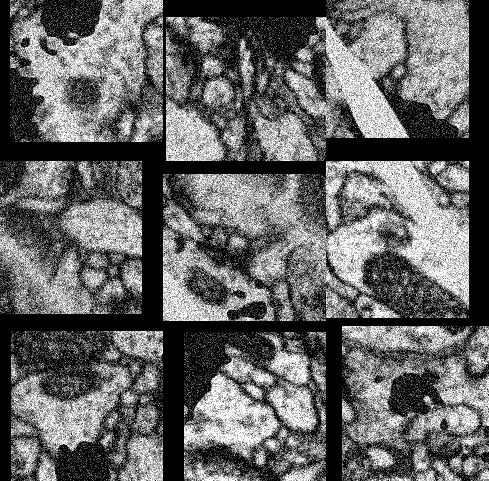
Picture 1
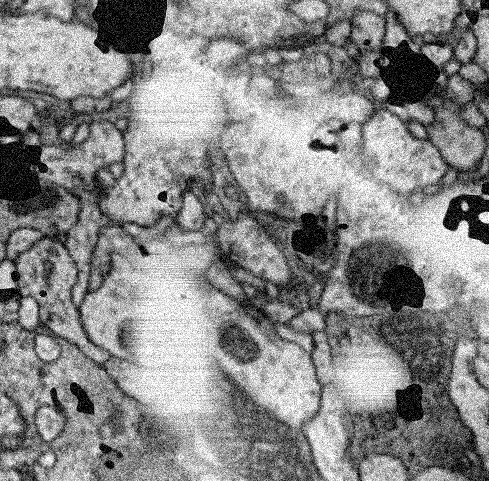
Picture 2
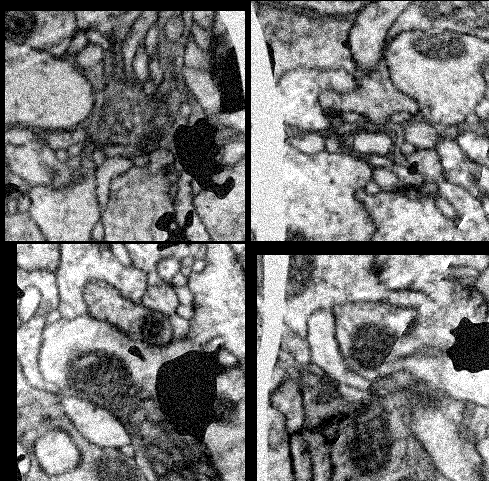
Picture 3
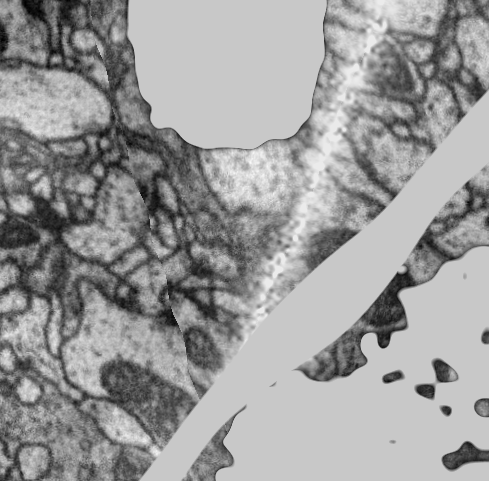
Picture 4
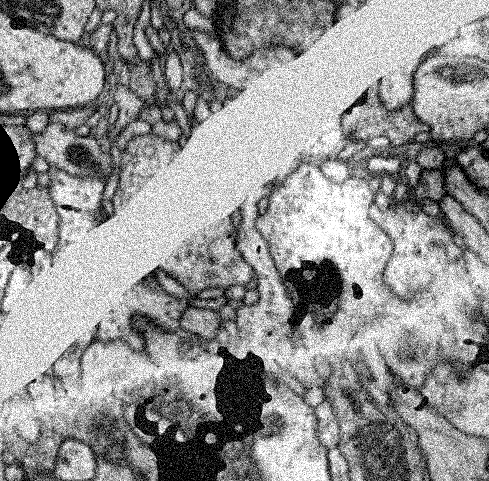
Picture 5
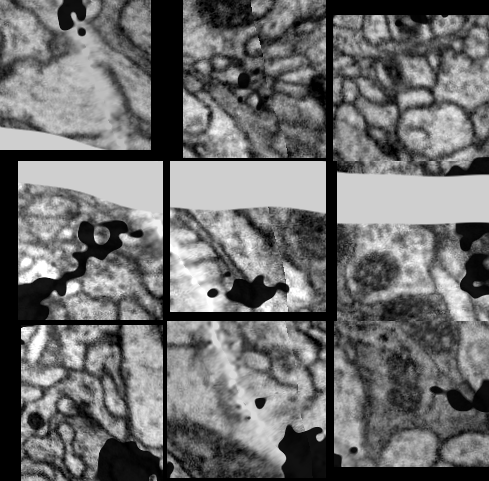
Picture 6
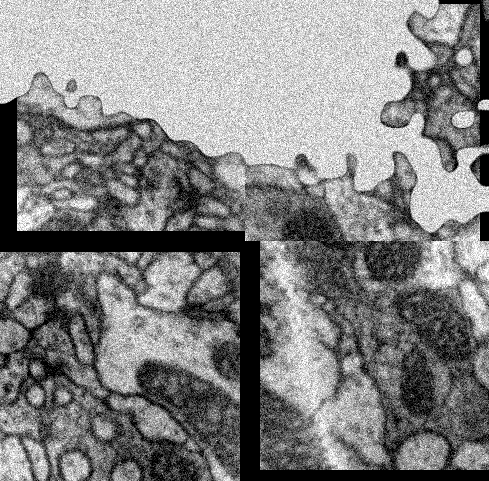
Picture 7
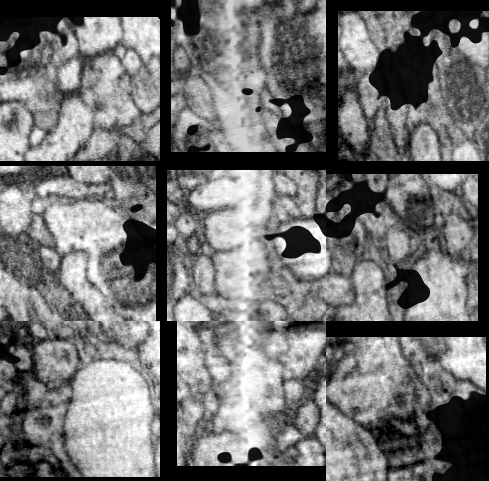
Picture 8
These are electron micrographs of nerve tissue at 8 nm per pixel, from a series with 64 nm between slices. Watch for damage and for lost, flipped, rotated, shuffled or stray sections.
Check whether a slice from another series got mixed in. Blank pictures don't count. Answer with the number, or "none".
8

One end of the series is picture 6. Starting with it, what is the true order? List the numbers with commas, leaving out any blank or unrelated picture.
6, 7, 4, 2, 1, 3, 5

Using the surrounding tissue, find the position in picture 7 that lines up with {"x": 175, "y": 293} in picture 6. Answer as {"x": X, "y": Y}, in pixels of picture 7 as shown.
{"x": 161, "y": 268}

